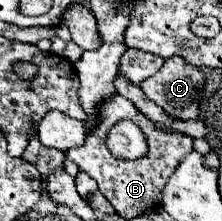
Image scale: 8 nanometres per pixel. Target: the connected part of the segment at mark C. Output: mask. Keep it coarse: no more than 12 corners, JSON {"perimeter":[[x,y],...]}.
{"perimeter":[[169,57],[141,83],[151,101],[183,121],[199,117],[205,75]]}

